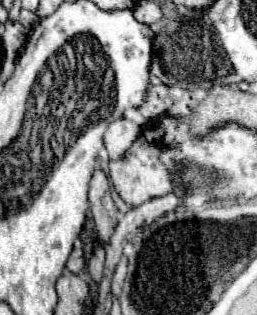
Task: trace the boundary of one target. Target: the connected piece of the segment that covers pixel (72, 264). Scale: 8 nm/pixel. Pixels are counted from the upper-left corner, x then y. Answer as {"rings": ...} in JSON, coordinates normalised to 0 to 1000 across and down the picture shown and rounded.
{"rings":[[[311,762],[288,775],[288,794],[280,794],[272,819],[265,819],[257,851],[272,863],[288,863],[288,870],[311,870],[327,857],[327,800],[319,800],[319,768]]]}

